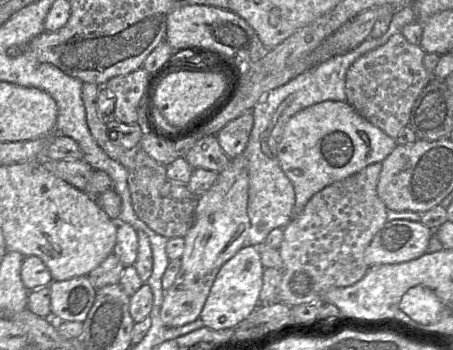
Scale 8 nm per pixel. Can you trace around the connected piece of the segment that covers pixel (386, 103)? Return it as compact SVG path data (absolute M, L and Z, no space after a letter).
M402 32L392 35L385 44L362 55L349 67L345 77L346 102L371 124L396 139L409 124L414 102L433 77L424 67L425 54L421 45L410 44Z

